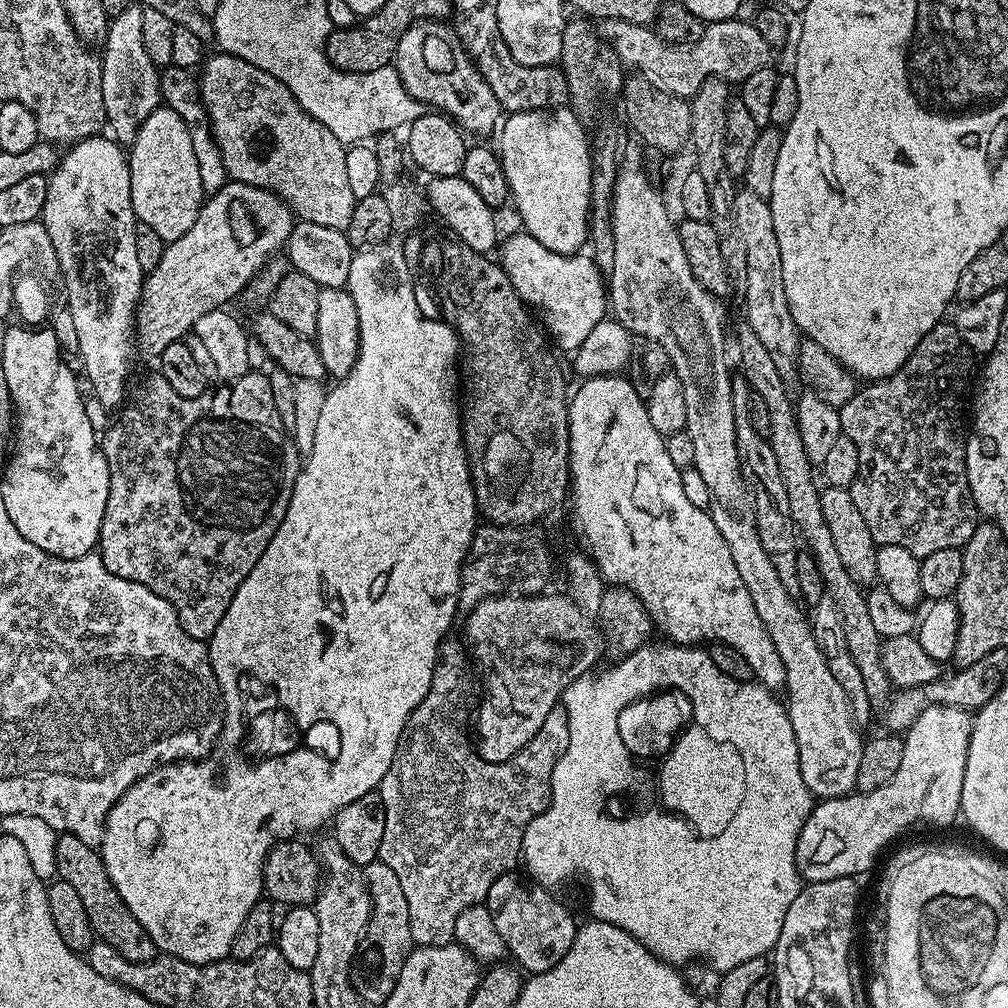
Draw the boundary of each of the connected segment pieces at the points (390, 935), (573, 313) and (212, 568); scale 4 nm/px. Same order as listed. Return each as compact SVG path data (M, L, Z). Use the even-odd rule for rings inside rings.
M376 859L372 864L363 865L363 869L364 881L372 899L372 913L360 938L356 959L352 962L352 985L365 1005L383 1006L386 998L390 998L390 990L394 990L398 974L402 974L402 966L406 966L406 958L414 947L410 934L410 910L406 906L406 894L402 894L402 882L398 882L398 874L394 874L390 866Z
M525 232L510 237L501 243L500 265L520 300L533 310L537 321L549 336L551 343L559 350L579 351L586 337L593 329L592 316L592 274L589 257L582 252L571 256L560 255L542 245Z
M250 370L242 378L231 381L227 386L203 392L198 398L182 398L182 394L171 388L170 382L158 374L152 377L137 390L131 393L130 399L115 413L116 421L102 432L102 451L110 470L110 494L106 498L106 514L102 514L98 555L100 561L110 570L110 574L118 574L118 578L126 578L130 582L138 582L154 594L166 598L170 606L174 606L178 622L190 634L190 638L202 641L212 639L214 630L218 630L218 622L222 622L222 614L230 606L234 594L238 594L238 586L246 582L246 574L254 570L258 558L262 558L262 550L270 546L270 538L278 530L282 518L286 514L286 506L290 506L290 494L294 494L294 482L302 467L302 457L293 442L290 432L283 428L282 419L275 410L273 391L263 371Z

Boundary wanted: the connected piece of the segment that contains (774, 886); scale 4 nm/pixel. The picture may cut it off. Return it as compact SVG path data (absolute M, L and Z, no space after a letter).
M649 642L642 645L634 654L624 656L621 660L615 661L616 668L608 668L605 672L597 671L595 675L579 676L578 679L564 691L562 697L562 716L565 721L570 718L572 712L582 712L582 706L586 702L594 702L594 690L600 692L600 704L614 704L614 710L622 709L630 703L640 699L660 699L666 696L668 691L678 691L680 696L686 701L691 702L691 715L688 716L687 724L683 732L700 732L700 736L708 736L708 740L732 740L732 744L740 744L740 756L744 756L744 764L748 764L748 793L752 795L749 804L668 804L662 799L653 798L653 800L615 800L615 796L624 796L636 784L640 772L636 769L636 764L632 761L629 745L624 744L623 740L568 740L564 753L557 760L554 766L552 780L552 798L548 802L548 807L540 812L526 826L524 837L520 843L522 853L523 867L528 867L528 872L533 876L533 881L539 882L543 887L552 890L555 884L560 884L564 880L564 868L584 868L588 875L588 888L592 893L588 896L588 908L591 919L610 922L626 934L638 938L646 950L653 952L658 959L663 960L665 964L673 966L685 966L691 960L705 960L710 967L716 971L716 974L723 974L734 970L734 966L742 966L742 962L750 962L750 958L759 956L767 957L773 951L782 934L782 926L786 918L786 910L790 910L790 902L798 898L802 887L800 872L796 868L796 843L798 834L806 822L806 818L812 812L814 797L812 791L802 782L802 770L798 766L798 742L794 742L794 726L790 726L787 707L782 703L775 691L765 688L759 682L752 680L735 680L726 678L714 666L707 650L700 646L689 646L686 644L674 644L663 642L656 644Z

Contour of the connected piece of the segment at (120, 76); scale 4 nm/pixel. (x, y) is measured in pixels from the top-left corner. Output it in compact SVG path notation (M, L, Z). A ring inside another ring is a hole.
M129 3L122 14L111 17L108 33L102 41L102 102L107 127L112 127L111 135L117 144L130 146L146 118L155 108L161 107L160 77L158 65L146 54L142 42L142 14L144 8L139 3Z

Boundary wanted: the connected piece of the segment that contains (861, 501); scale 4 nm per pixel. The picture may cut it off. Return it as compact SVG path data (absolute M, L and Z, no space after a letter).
M938 323L934 326L934 330L930 330L930 334L926 334L926 338L922 338L918 342L918 346L914 346L910 358L906 358L906 362L897 372L890 374L885 380L877 380L861 387L854 394L854 398L850 398L850 402L846 402L838 410L841 433L851 438L854 446L858 446L858 474L850 489L854 498L854 506L858 506L858 514L862 514L866 526L870 526L870 534L876 539L877 545L902 546L904 549L910 550L910 554L923 558L926 554L934 554L934 550L963 549L964 544L970 542L970 534L974 534L978 523L976 503L972 497L970 482L966 474L966 446L968 445L966 413L970 408L968 383L972 380L972 360L974 360L974 354L970 350L970 346L966 346L966 342L962 342L962 334L958 334L955 323Z

